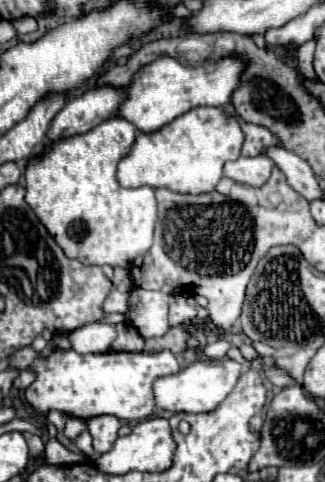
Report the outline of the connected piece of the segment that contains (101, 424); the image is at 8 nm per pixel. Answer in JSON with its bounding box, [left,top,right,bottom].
[87,416,121,454]

